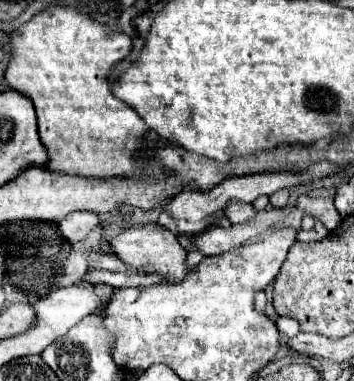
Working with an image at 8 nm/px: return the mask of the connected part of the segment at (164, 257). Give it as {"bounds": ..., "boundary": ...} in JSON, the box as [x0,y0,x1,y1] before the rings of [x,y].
{"bounds":[110,224,186,282],"boundary":[[[140,224],[122,230],[116,238],[110,240],[112,250],[132,266],[152,266],[158,274],[164,274],[168,282],[180,282],[186,276],[186,250],[178,244],[176,236],[158,224]]]}

